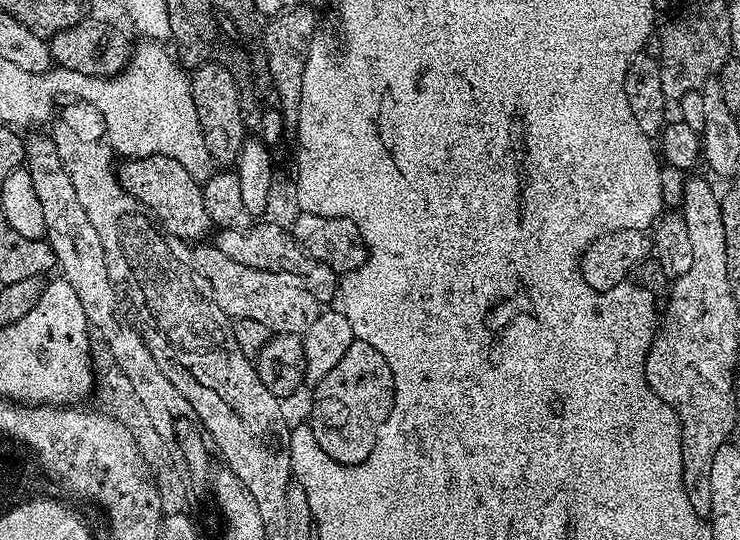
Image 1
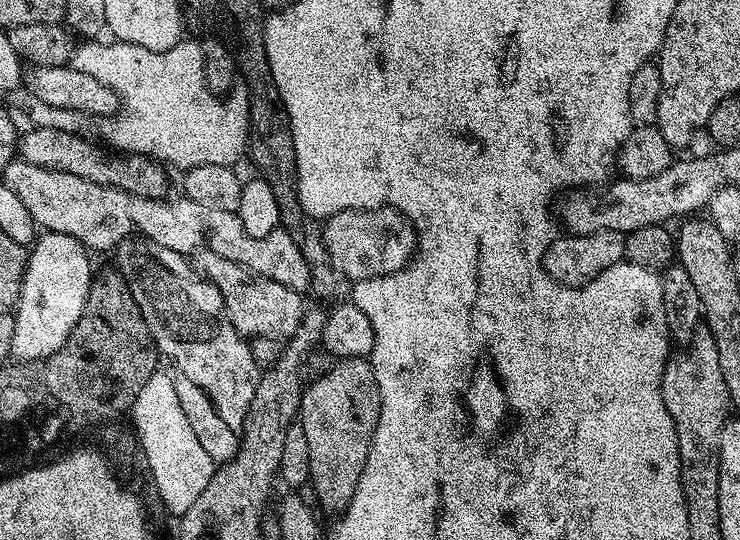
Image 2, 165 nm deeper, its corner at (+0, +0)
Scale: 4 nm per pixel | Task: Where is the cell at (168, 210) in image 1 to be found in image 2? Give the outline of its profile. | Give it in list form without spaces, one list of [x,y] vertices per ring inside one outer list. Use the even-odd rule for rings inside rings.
[[[29,127],[29,132],[19,137],[18,156],[26,162],[34,162],[34,166],[42,166],[46,170],[58,170],[66,174],[74,174],[77,178],[86,178],[90,182],[98,182],[98,186],[121,188],[133,192],[136,196],[145,196],[158,200],[169,195],[168,176],[164,173],[165,165],[157,162],[148,154],[128,154],[124,160],[115,160],[104,152],[99,152],[83,135],[53,128]]]

